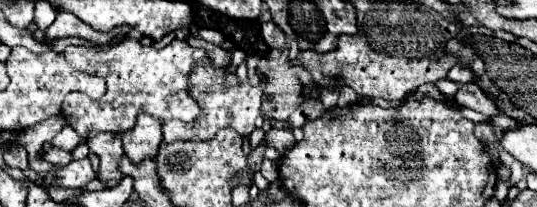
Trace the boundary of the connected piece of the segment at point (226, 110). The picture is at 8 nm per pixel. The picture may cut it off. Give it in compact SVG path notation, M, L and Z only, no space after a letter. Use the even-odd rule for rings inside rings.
M204 55L198 59L188 75L188 95L196 99L202 107L202 113L190 121L162 121L162 133L164 141L174 139L212 139L214 133L222 127L234 127L240 135L250 135L256 129L256 117L260 115L260 103L262 103L262 91L260 87L250 85L248 81L238 83L234 87L226 85L226 73L232 69L232 65L216 67L210 59L210 55Z

